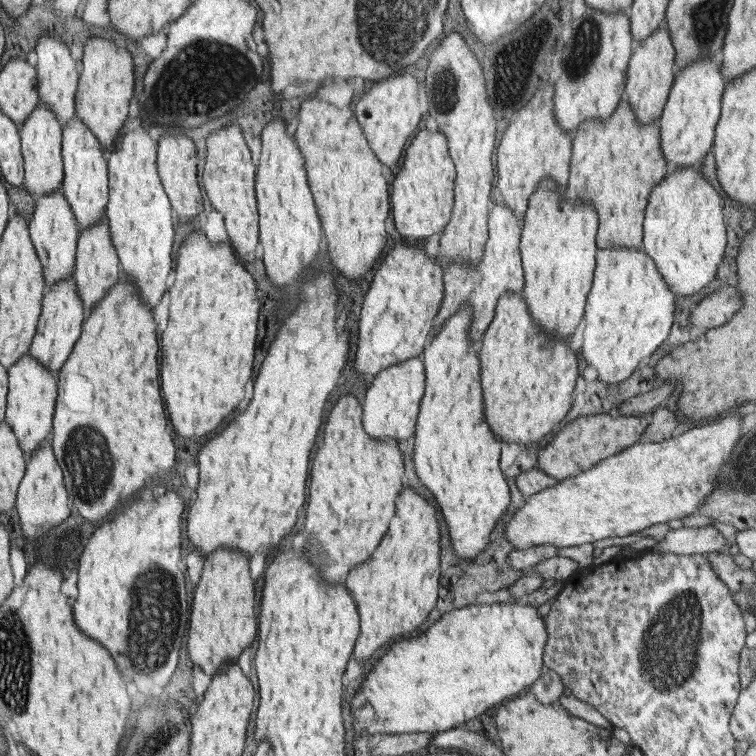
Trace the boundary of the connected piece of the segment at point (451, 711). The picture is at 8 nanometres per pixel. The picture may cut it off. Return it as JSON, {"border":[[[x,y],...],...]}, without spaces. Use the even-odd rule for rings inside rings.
{"border":[[[525,599],[512,603],[495,603],[495,604],[480,604],[468,605],[458,610],[452,610],[444,613],[438,621],[430,626],[424,633],[419,636],[404,638],[390,646],[386,655],[378,661],[372,671],[364,678],[364,683],[360,682],[356,695],[352,699],[351,711],[352,718],[354,718],[354,728],[358,734],[376,734],[376,739],[384,735],[392,734],[412,734],[422,732],[436,732],[440,733],[459,727],[462,722],[472,721],[473,718],[484,714],[485,710],[492,708],[497,704],[510,702],[510,699],[518,698],[520,694],[526,694],[529,688],[540,678],[541,675],[541,657],[546,646],[546,633],[547,624],[538,613],[538,609],[530,606]]]}

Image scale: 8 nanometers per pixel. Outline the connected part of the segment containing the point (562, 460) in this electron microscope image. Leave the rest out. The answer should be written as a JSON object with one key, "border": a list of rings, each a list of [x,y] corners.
{"border":[[[600,413],[582,416],[558,429],[554,439],[537,453],[536,469],[558,481],[576,477],[596,467],[602,460],[614,457],[641,439],[650,424],[650,416],[624,416],[616,413]]]}

